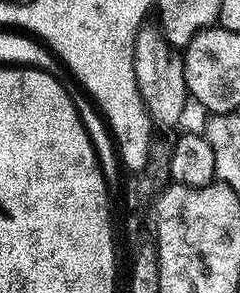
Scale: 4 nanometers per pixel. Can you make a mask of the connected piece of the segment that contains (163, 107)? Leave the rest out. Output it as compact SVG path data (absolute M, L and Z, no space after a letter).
M144 23L137 31L133 45L133 68L136 72L137 88L149 109L151 120L160 125L174 125L179 121L185 103L188 103L189 91L183 75L185 60L181 52L174 52L165 32L157 24L150 24Z

